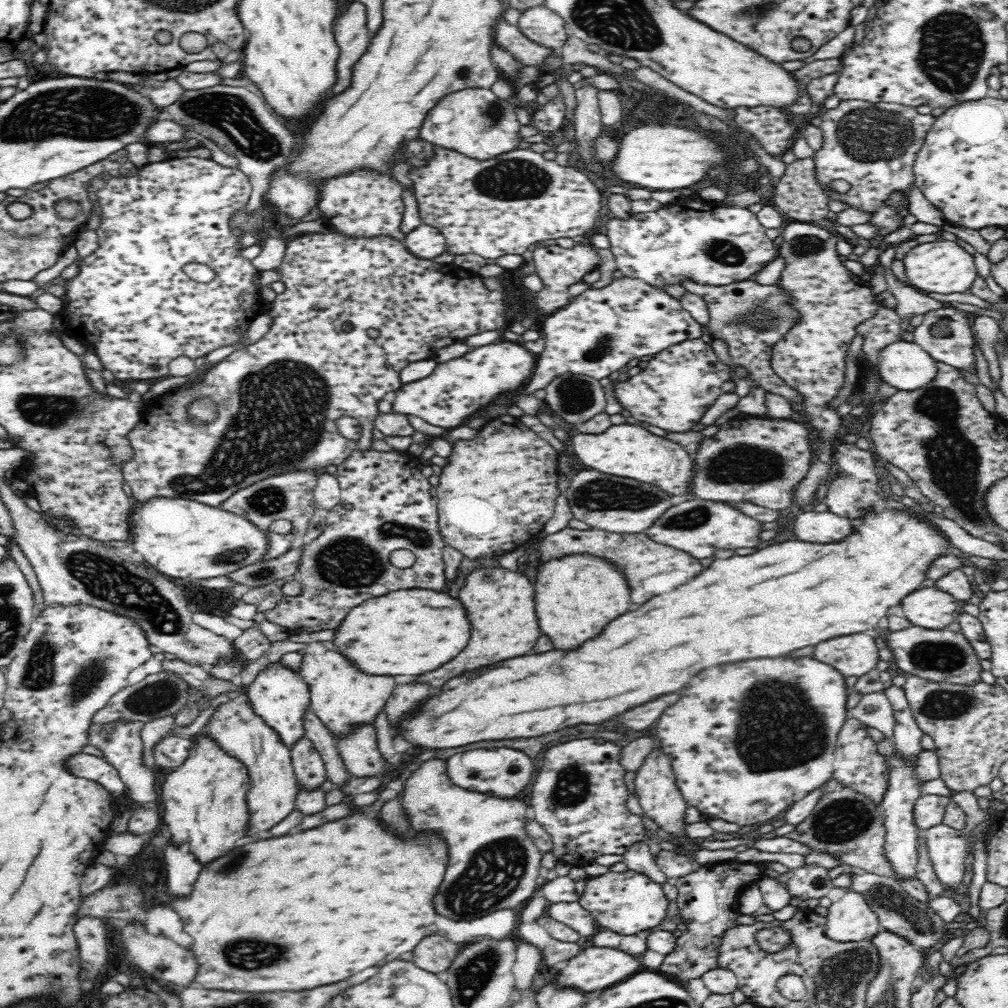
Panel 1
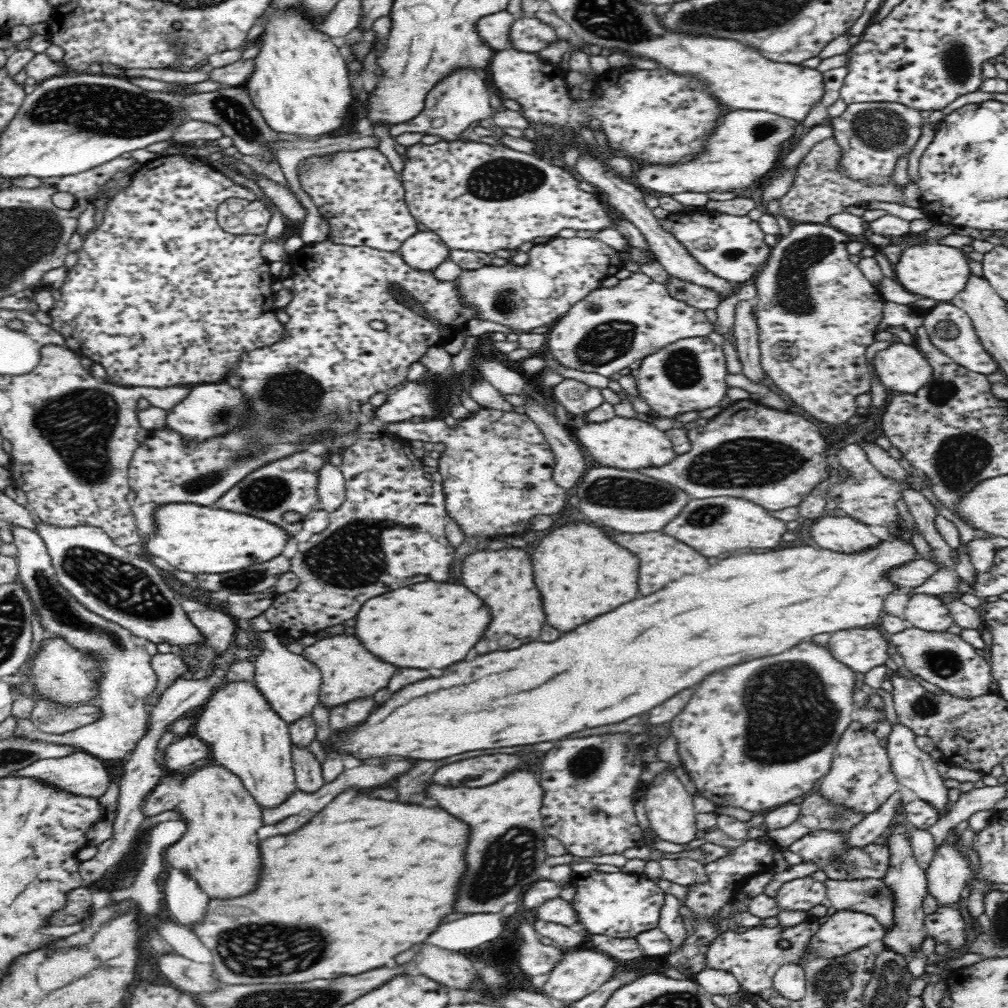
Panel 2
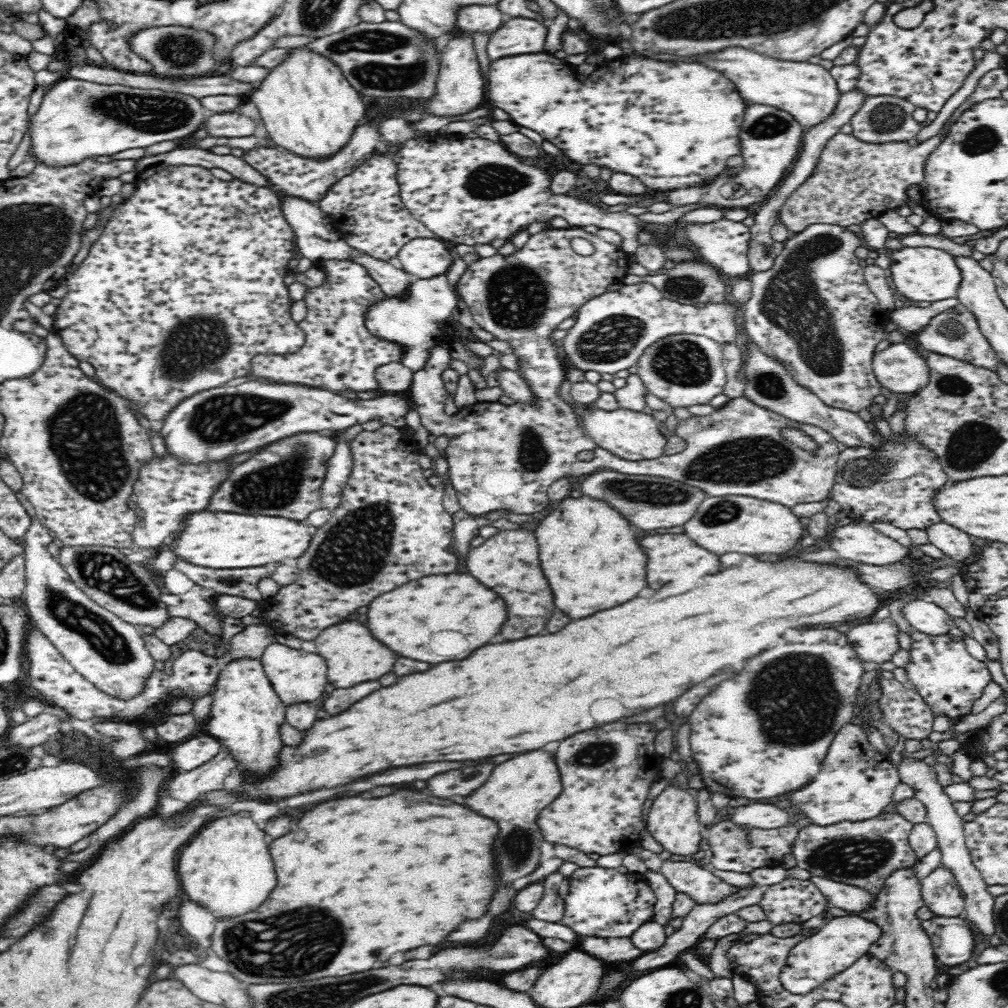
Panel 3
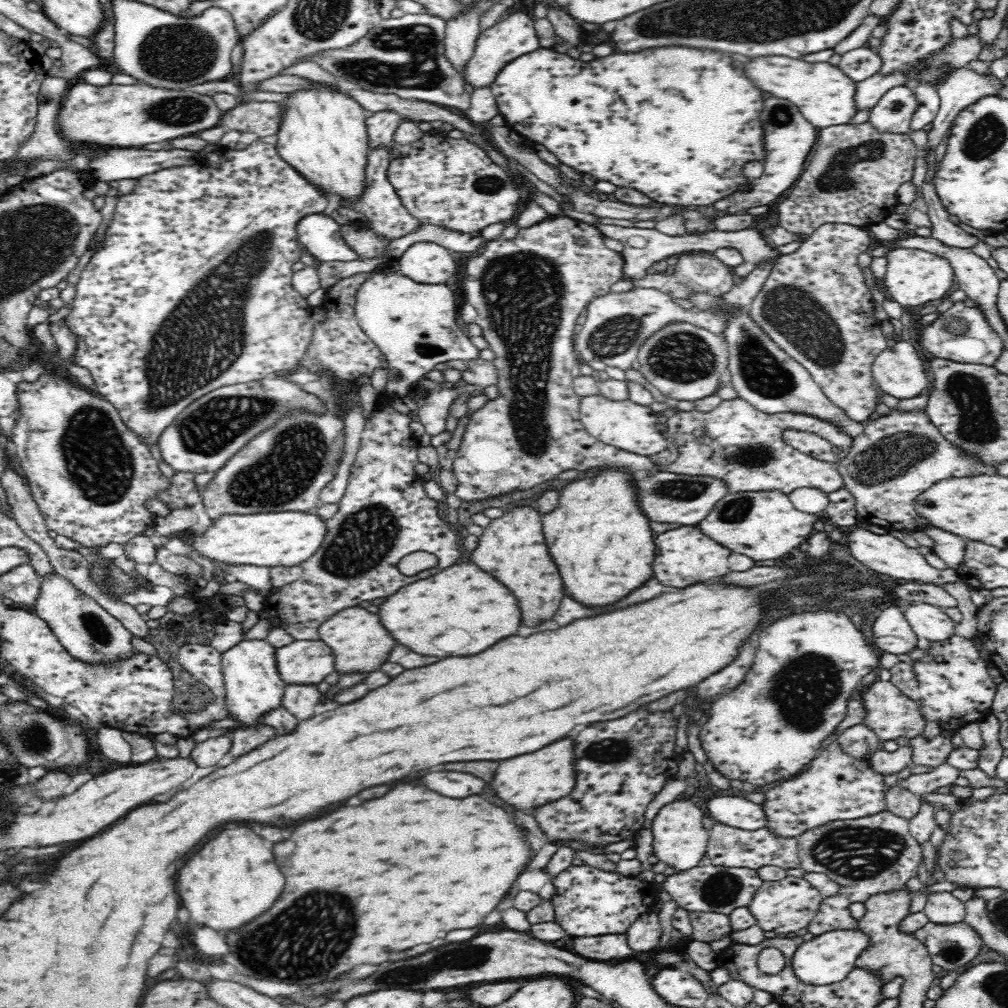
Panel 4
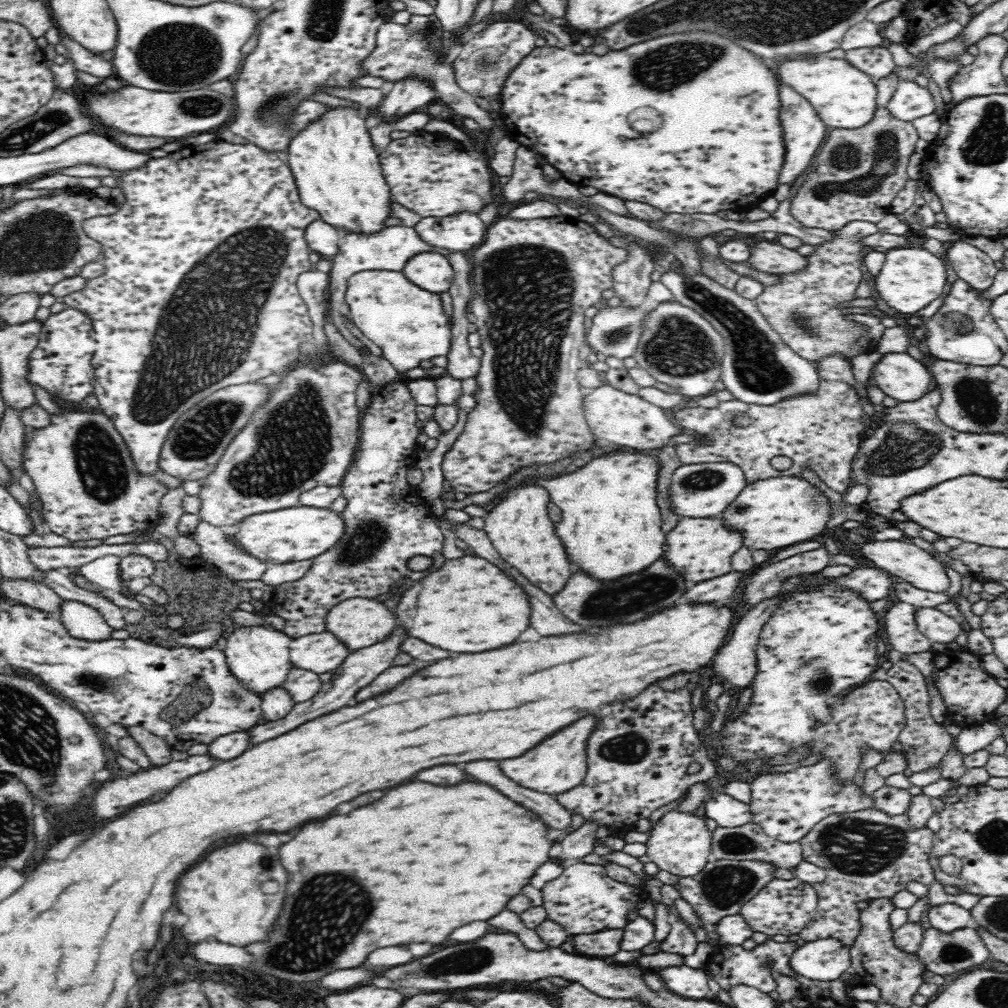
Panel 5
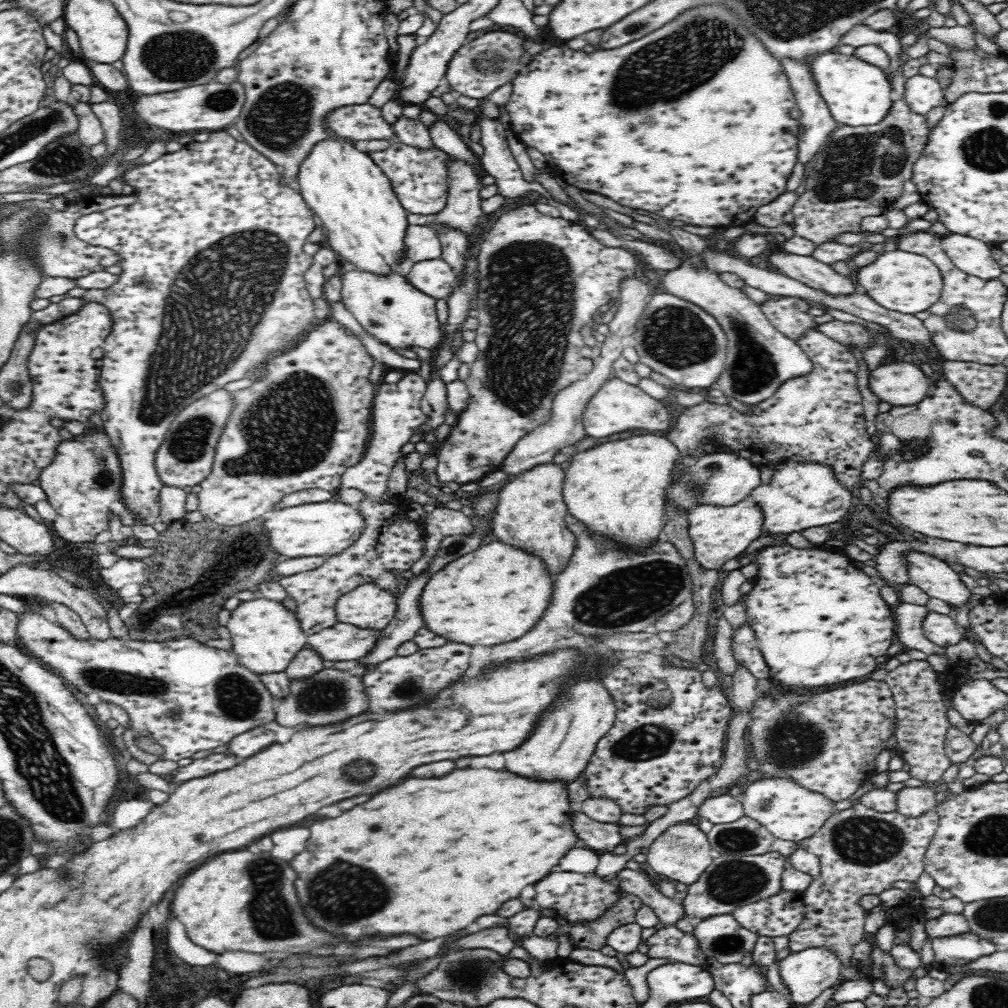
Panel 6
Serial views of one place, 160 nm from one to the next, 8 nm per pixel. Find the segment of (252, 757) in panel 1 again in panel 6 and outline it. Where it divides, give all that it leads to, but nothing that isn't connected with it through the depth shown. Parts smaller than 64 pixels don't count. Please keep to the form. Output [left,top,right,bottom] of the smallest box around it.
[227,596,308,674]

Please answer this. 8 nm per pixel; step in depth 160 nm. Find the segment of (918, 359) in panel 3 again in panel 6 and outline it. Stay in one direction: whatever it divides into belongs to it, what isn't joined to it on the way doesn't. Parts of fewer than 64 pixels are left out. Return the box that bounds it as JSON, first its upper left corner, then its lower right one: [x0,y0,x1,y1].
[864,361,931,407]

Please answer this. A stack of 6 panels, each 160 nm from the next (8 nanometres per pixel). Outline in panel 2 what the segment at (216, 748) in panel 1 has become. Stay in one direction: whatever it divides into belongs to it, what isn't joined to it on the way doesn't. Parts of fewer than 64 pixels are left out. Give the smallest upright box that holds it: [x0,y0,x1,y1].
[166,764,265,900]

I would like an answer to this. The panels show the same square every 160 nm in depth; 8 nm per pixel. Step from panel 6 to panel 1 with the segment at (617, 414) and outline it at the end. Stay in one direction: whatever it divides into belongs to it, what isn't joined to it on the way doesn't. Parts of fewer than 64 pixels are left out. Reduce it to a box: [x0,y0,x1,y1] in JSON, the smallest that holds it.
[572,422,694,500]

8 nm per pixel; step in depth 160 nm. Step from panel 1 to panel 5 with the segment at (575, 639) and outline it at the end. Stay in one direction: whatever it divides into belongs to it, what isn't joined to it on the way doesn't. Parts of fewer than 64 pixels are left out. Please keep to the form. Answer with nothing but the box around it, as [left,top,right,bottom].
[540,449,667,580]

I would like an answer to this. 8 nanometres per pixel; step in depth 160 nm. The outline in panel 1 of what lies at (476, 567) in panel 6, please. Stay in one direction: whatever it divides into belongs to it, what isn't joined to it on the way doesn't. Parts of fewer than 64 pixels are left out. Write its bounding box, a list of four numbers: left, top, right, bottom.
[334,590,472,676]

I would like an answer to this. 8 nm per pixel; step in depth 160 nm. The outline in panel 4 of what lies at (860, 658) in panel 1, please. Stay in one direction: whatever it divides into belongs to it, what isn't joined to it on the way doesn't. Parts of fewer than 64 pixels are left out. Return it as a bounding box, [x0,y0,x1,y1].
[870,606,918,654]

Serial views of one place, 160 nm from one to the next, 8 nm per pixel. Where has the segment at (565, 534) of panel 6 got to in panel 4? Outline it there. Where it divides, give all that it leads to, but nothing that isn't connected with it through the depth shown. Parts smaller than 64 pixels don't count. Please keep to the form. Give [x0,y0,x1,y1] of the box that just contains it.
[472,505,564,628]

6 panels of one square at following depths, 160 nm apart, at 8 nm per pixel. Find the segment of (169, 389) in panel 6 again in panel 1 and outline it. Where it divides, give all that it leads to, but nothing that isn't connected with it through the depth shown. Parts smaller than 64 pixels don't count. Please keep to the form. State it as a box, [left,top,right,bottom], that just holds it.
[59,157,265,382]

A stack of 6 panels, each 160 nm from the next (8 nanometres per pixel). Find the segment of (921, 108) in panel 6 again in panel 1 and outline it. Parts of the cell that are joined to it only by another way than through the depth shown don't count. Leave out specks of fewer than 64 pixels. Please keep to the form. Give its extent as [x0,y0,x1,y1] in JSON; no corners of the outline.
[816,100,935,272]

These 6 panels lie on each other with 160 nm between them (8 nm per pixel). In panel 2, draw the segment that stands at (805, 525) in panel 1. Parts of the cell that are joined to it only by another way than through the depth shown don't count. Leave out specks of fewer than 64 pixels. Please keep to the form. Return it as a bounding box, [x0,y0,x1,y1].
[810,516,882,552]

